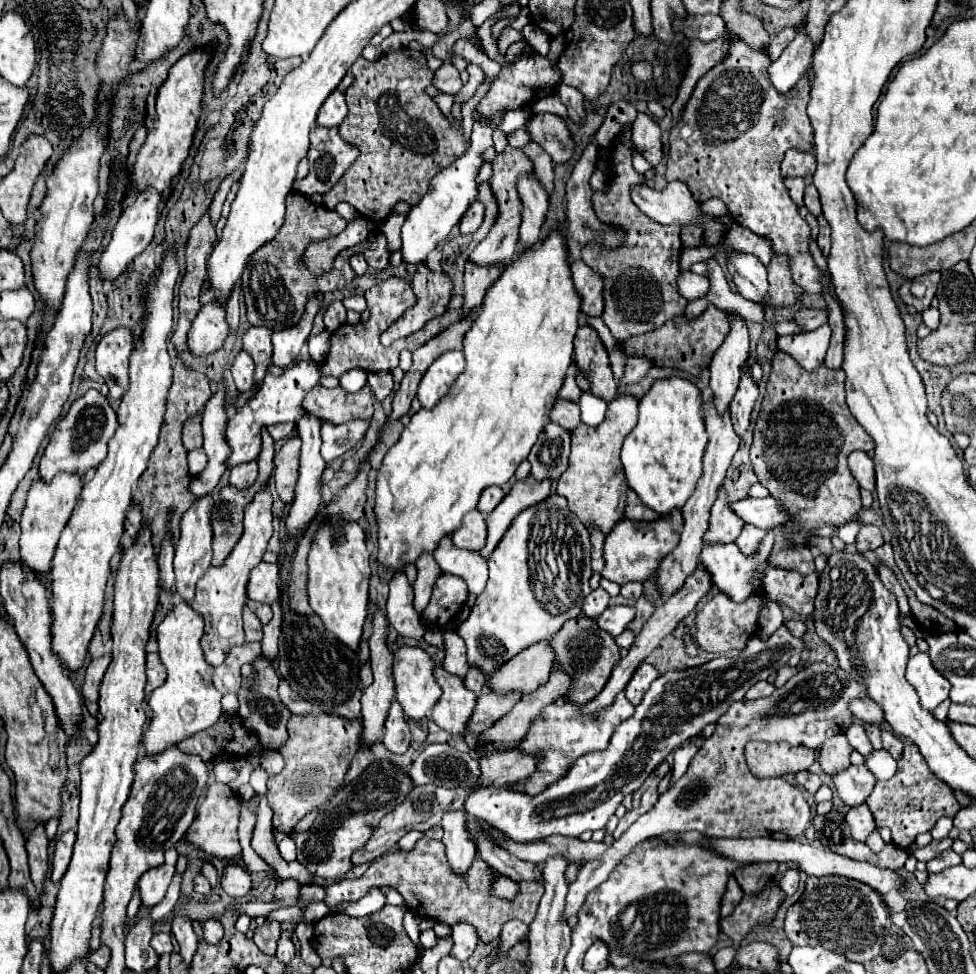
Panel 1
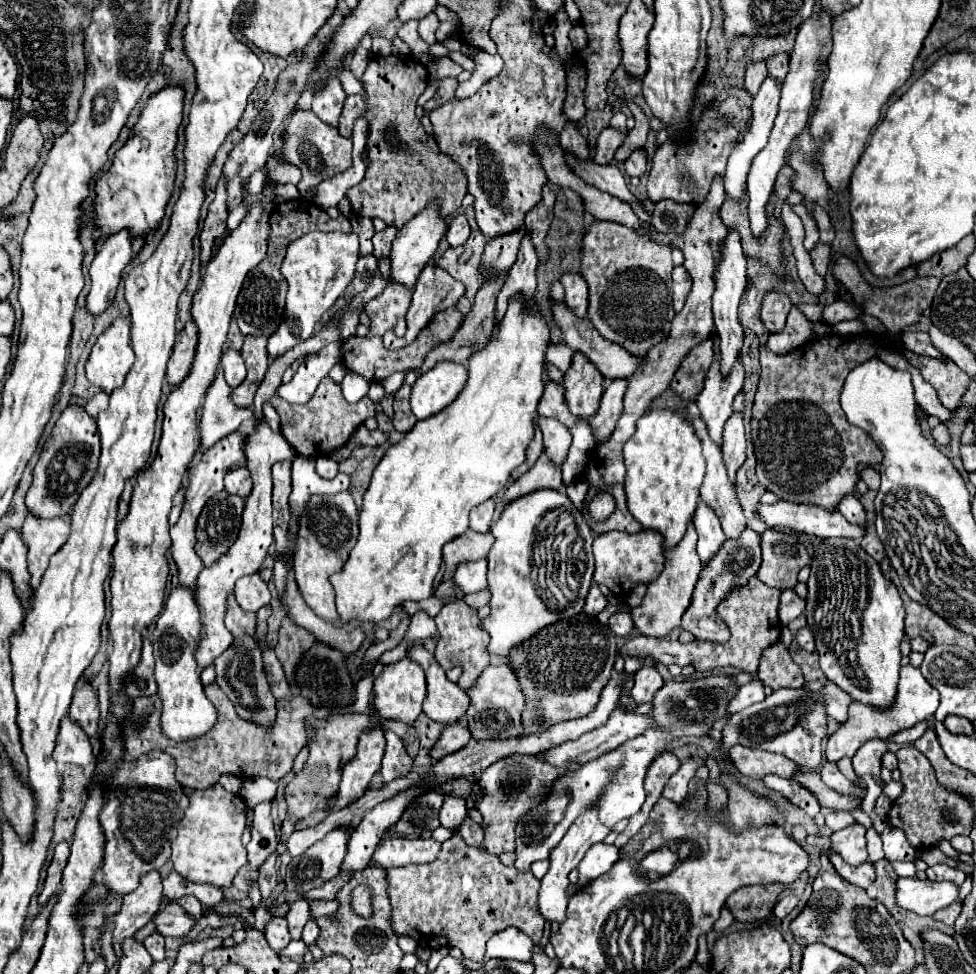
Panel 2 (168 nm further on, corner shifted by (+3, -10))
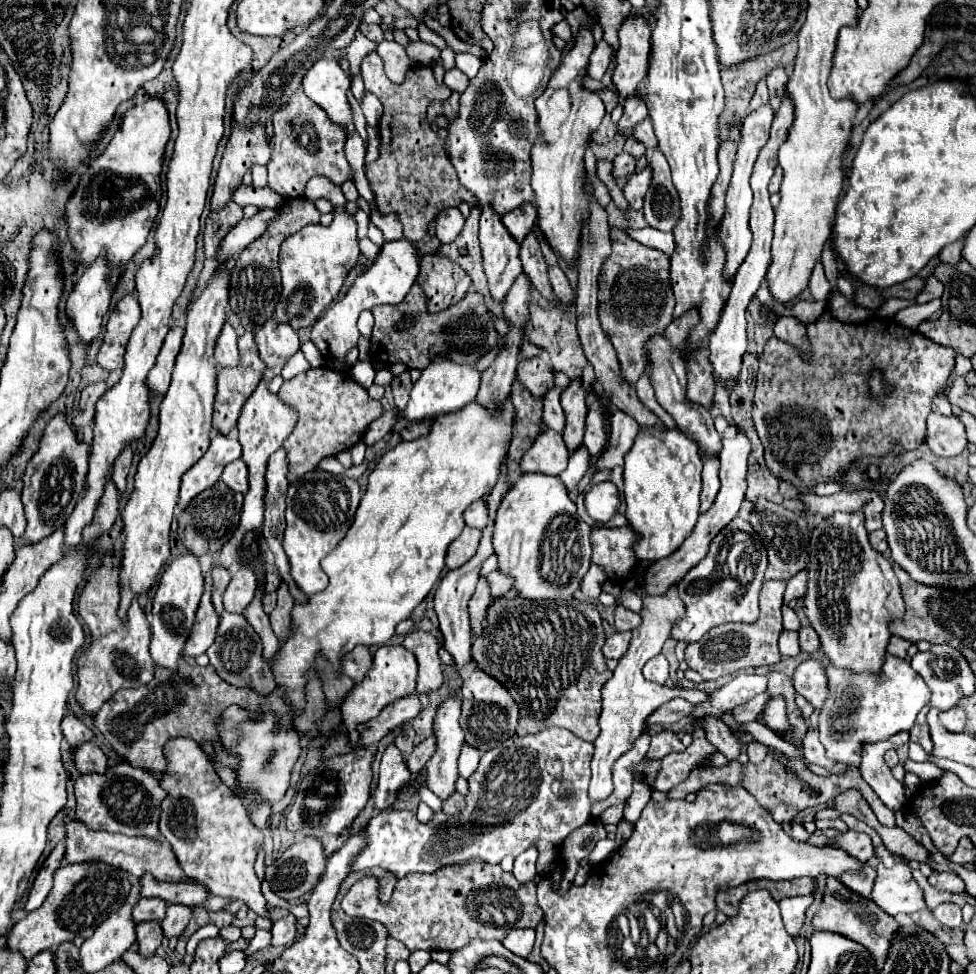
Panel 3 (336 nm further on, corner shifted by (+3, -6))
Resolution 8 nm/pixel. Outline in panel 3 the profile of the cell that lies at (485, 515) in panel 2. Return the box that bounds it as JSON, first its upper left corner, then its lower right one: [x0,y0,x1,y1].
[463,500,487,530]

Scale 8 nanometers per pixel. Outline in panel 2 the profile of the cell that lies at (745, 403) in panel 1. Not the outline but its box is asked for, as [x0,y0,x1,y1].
[723,412,745,482]

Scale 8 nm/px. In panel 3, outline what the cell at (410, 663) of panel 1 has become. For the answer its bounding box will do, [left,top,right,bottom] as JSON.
[341,646,417,744]

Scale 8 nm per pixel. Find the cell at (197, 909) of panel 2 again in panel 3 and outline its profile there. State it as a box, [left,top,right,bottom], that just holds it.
[161,904,191,938]

